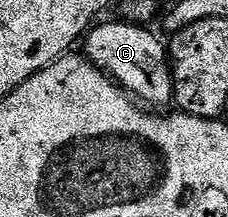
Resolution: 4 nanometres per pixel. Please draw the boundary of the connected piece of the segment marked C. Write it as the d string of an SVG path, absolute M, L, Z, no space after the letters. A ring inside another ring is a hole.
M127 20L119 21L101 21L89 29L82 42L87 61L91 62L100 73L108 75L117 86L127 90L133 99L139 100L145 107L160 108L156 106L168 105L171 107L174 99L168 46L160 43L159 36L151 34L147 25Z

